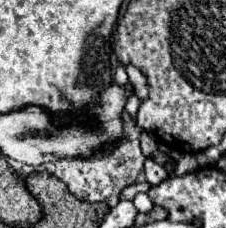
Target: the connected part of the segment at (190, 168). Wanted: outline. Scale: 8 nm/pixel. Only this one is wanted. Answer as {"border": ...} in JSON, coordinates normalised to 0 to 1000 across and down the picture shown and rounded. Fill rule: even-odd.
{"border":[[[819,671],[792,706],[783,706],[783,732],[765,759],[748,759],[748,776],[810,776],[827,759],[854,759],[881,741],[881,715],[872,715],[872,689],[854,671]]]}

